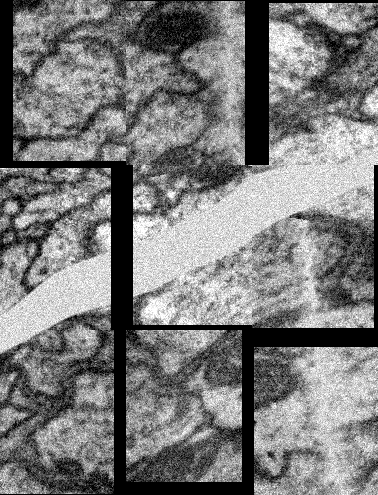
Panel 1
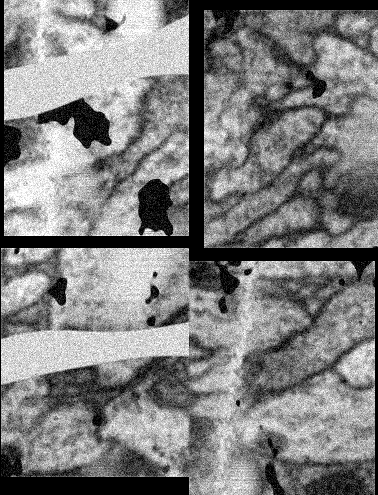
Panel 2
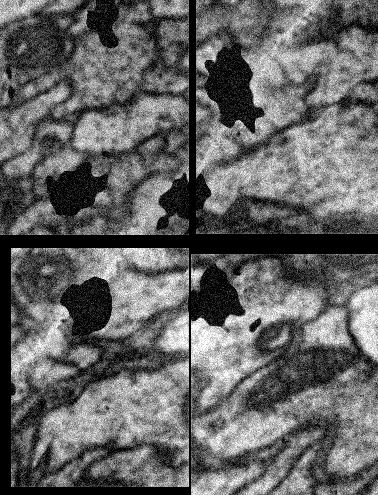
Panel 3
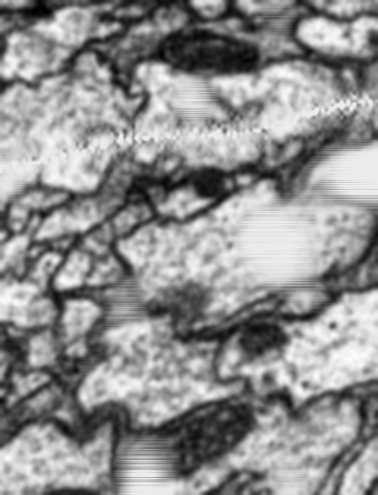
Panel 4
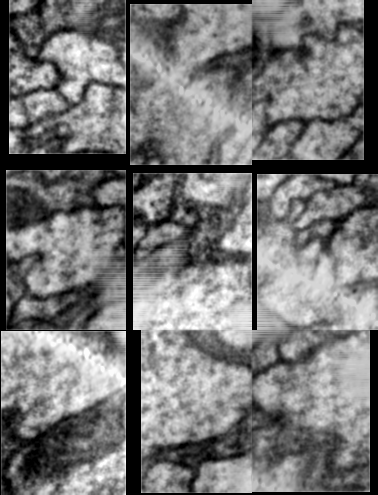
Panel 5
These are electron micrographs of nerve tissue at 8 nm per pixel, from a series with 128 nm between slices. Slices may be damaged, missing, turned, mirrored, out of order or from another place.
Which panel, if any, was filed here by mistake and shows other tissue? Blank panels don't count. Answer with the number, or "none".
none

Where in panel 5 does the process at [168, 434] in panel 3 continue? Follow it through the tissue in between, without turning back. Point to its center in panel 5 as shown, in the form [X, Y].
[216, 299]

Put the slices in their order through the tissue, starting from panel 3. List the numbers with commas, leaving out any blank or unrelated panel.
3, 5, 4, 1, 2

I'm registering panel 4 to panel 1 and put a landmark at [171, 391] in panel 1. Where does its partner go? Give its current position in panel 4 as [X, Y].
[175, 364]

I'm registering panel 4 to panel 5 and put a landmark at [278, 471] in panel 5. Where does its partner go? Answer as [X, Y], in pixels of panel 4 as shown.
[194, 300]

